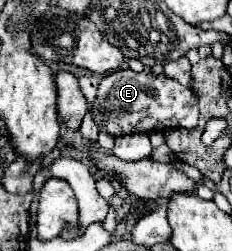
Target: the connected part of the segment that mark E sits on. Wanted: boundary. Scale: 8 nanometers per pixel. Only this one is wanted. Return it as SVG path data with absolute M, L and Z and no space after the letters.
M131 69L115 71L101 79L95 103L93 119L99 131L119 137L131 133L149 133L165 129L193 129L197 125L197 97L195 93L175 79L155 73L133 73Z

